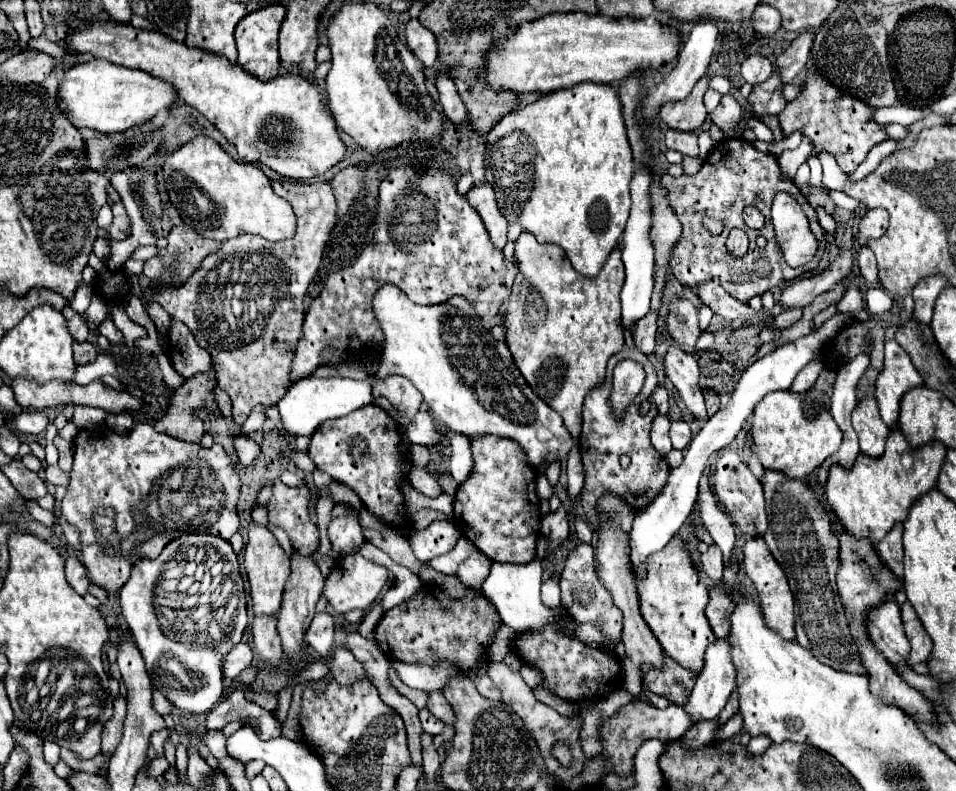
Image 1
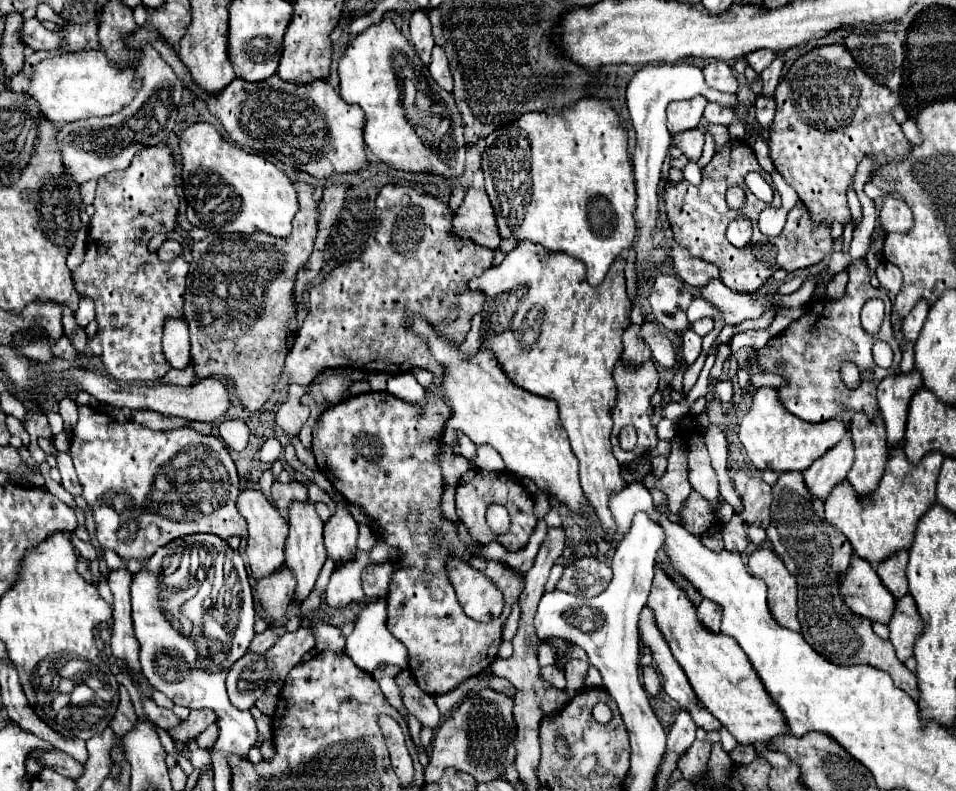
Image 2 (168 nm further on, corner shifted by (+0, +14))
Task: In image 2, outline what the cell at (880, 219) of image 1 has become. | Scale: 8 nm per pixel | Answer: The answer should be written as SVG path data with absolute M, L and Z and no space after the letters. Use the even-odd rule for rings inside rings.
M886 198L884 206L880 210L880 222L882 222L882 228L886 232L906 234L914 226L914 216L912 216L912 210L908 208L906 202L900 202L900 200L894 200L894 198Z

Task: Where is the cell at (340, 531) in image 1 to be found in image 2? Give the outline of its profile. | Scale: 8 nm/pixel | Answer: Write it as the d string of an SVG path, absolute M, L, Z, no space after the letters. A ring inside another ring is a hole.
M336 506L336 514L324 526L324 546L328 558L332 558L338 566L350 562L356 556L356 538L356 520L346 512L346 508Z

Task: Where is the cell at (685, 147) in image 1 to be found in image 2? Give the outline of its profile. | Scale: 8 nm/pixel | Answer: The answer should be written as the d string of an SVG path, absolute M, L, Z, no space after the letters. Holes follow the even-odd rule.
M694 128L694 130L686 130L682 134L676 134L672 138L672 142L682 150L682 154L690 160L690 162L698 162L698 158L702 156L702 146L704 146L704 134Z

